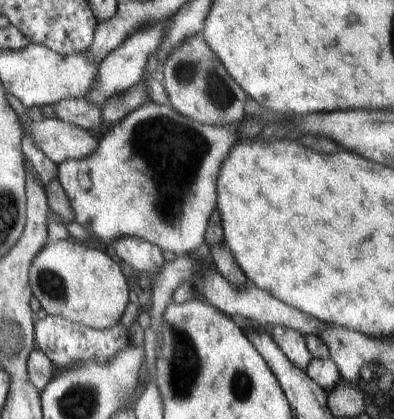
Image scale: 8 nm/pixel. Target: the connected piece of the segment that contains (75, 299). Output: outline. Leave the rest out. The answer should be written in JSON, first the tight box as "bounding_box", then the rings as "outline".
{"bounding_box":[28,240,130,330],"outline":[[[57,240],[56,243],[46,244],[32,260],[28,276],[34,298],[38,298],[40,306],[48,315],[71,320],[78,324],[84,324],[96,330],[104,330],[116,326],[121,322],[128,300],[130,289],[127,278],[120,270],[120,266],[112,259],[104,247],[97,244],[89,244],[73,240]]]}

